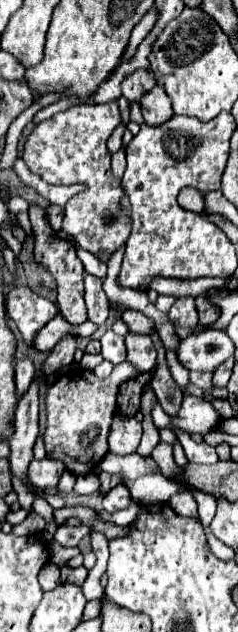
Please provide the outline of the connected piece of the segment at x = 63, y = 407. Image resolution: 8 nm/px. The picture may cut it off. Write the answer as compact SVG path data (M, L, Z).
M128 360L116 364L114 372L104 380L84 368L74 368L68 374L62 374L46 392L46 456L62 460L64 466L76 476L94 470L108 450L108 432L116 410L118 390L124 382L136 376L140 376L140 372Z

